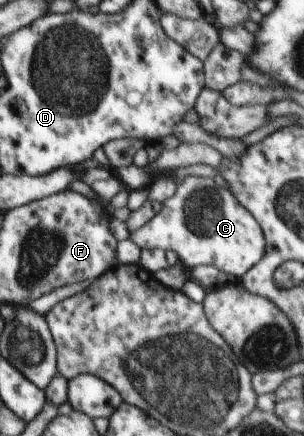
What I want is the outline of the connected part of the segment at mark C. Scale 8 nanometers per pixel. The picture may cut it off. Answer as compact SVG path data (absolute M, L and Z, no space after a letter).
M187 177L176 185L175 194L162 202L162 209L141 228L130 233L130 238L141 249L163 249L177 252L179 263L194 269L199 265L213 265L234 276L235 282L253 268L266 253L266 238L257 219L233 196L215 183L214 179Z

